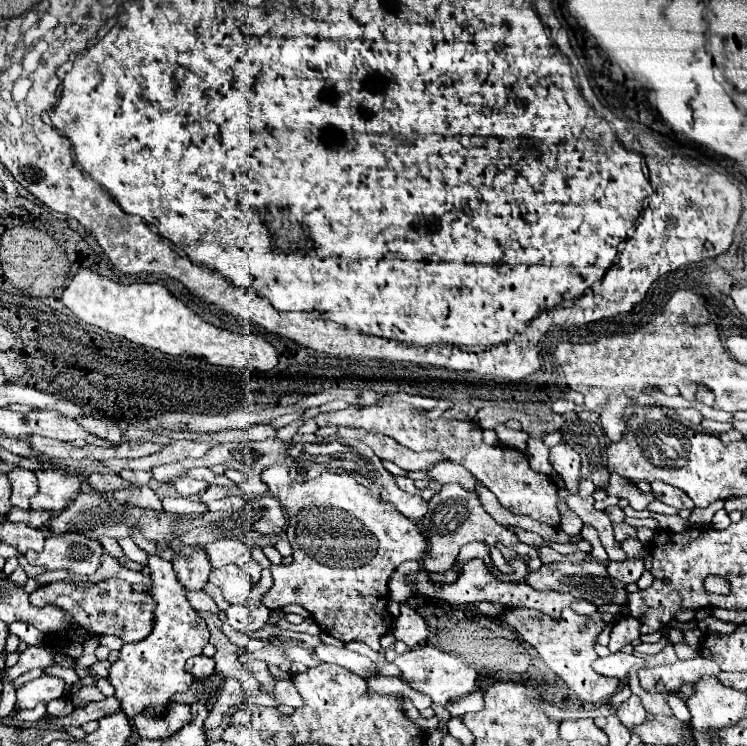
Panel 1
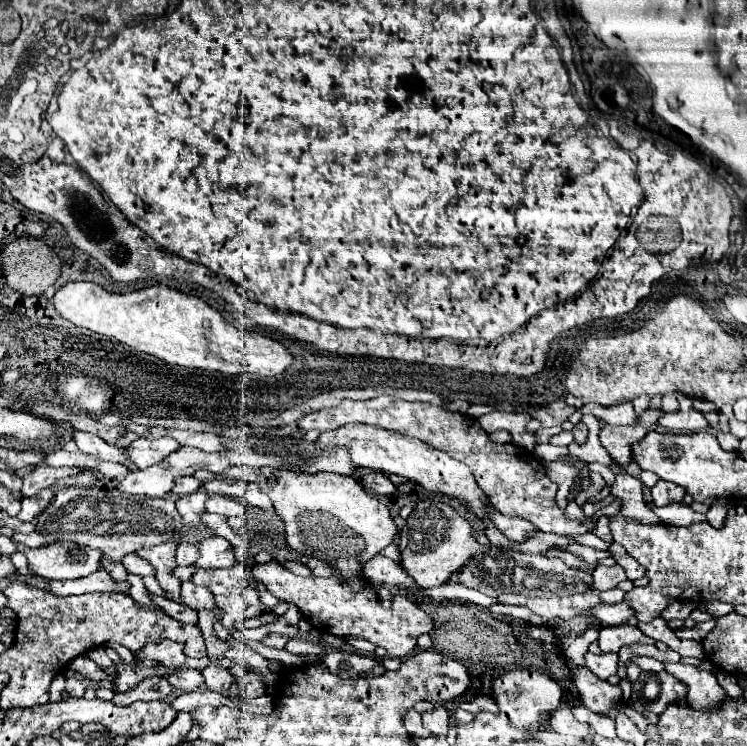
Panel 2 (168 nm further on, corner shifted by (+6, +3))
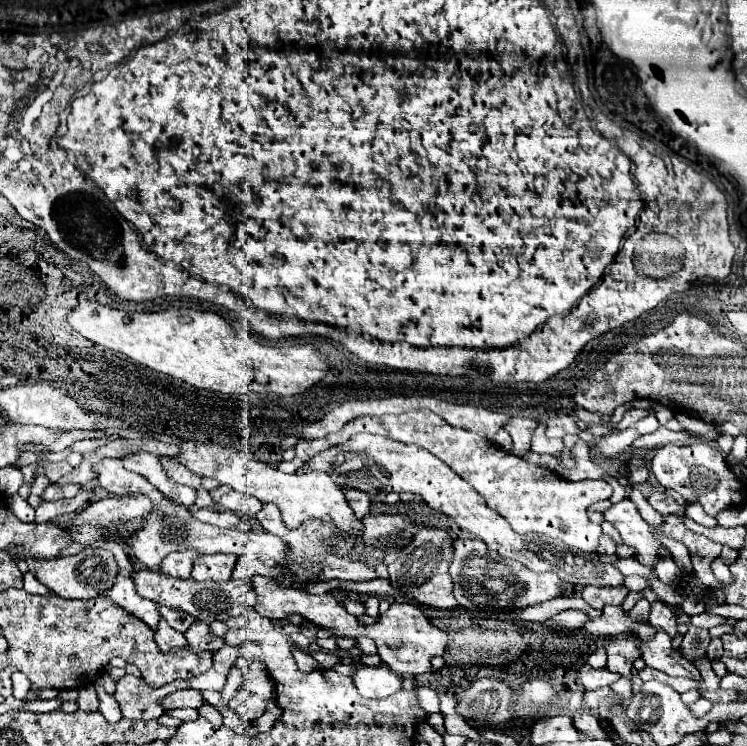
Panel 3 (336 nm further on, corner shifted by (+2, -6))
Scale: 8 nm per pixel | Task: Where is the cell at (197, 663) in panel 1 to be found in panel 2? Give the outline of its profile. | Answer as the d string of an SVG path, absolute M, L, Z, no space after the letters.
M180 669L178 673L168 677L170 685L174 685L180 691L194 691L204 685L204 677L200 669Z

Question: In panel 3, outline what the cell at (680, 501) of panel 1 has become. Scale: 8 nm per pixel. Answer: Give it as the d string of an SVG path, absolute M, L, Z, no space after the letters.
M654 492L654 494L650 494L648 496L648 502L650 502L650 506L656 510L656 512L660 512L662 516L666 516L666 514L676 514L676 512L684 512L684 508L682 506L678 506L676 504L676 500L670 496L670 494L664 494L664 492Z

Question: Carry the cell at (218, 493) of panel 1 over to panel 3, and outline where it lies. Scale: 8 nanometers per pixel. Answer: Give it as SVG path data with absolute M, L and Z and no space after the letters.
M186 550L186 552L174 552L170 554L162 566L160 566L160 572L166 574L166 576L172 576L172 578L190 578L190 570L192 570L192 560L196 558L198 554L194 550Z

